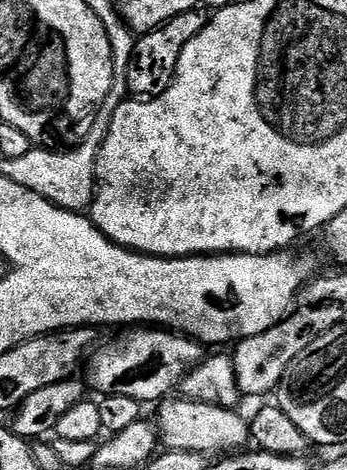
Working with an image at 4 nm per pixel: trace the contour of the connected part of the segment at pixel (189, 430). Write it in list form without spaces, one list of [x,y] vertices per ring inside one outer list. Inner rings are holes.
[[[170,397],[157,408],[156,426],[160,439],[172,451],[222,451],[218,453],[238,453],[251,442],[250,424],[241,419],[237,410],[217,407],[211,403],[201,403],[185,397]],[[245,443],[247,443],[245,445]],[[243,446],[243,447],[242,447]]]

